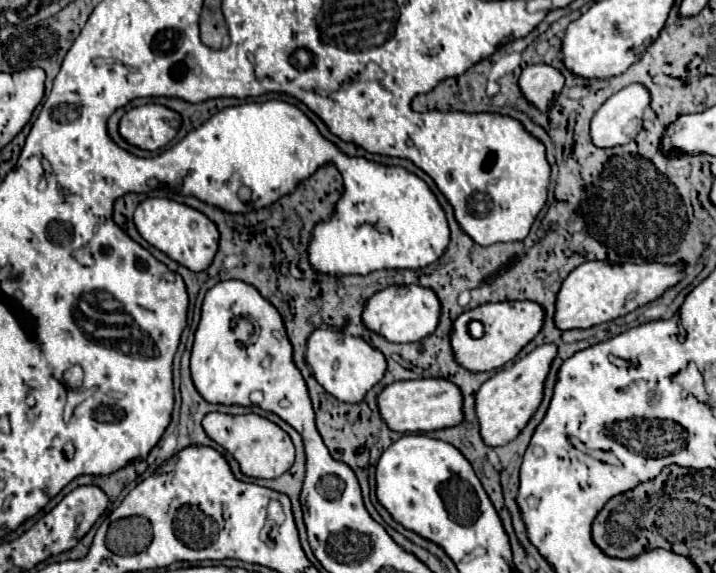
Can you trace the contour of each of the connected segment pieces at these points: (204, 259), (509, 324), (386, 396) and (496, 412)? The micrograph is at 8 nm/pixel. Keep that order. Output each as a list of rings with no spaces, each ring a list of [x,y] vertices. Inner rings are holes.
[[[147,198],[137,206],[137,210],[133,214],[133,222],[137,224],[139,234],[151,246],[155,246],[163,254],[167,254],[171,260],[179,262],[181,266],[185,266],[189,270],[193,270],[193,268],[197,268],[197,272],[205,270],[217,252],[219,232],[217,232],[215,224],[205,214],[201,214],[185,204],[179,204],[179,202],[173,202],[167,198]]]
[[[523,300],[523,302],[483,304],[483,306],[465,310],[463,314],[459,314],[453,320],[453,326],[451,326],[449,342],[451,342],[453,358],[463,368],[469,368],[469,372],[489,372],[489,370],[497,370],[505,362],[513,360],[519,354],[519,350],[537,336],[537,332],[541,330],[541,326],[543,326],[543,310],[541,310],[539,304],[529,302],[529,300]],[[471,318],[481,318],[485,322],[487,336],[483,336],[481,340],[473,340],[465,332],[465,324]]]
[[[403,380],[385,386],[377,394],[377,408],[385,424],[395,432],[431,432],[439,428],[455,426],[463,420],[461,392],[447,380]]]
[[[543,344],[537,346],[533,352],[529,352],[525,358],[513,362],[511,366],[499,370],[495,376],[491,376],[475,394],[475,414],[479,420],[479,434],[481,440],[495,448],[505,446],[511,442],[529,422],[533,412],[537,410],[541,398],[543,398],[543,382],[549,374],[549,366],[557,354],[555,344]]]

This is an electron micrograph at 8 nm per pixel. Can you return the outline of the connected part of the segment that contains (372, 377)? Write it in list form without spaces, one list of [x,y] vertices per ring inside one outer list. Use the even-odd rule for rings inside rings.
[[[317,328],[307,340],[305,360],[315,376],[315,380],[335,398],[343,402],[361,402],[365,392],[375,386],[387,368],[383,354],[371,348],[363,338],[347,336],[343,332],[331,328]]]

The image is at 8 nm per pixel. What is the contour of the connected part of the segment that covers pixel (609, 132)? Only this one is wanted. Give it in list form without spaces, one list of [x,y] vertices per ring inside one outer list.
[[[631,84],[595,112],[591,120],[591,142],[597,148],[613,148],[629,144],[641,130],[643,112],[649,106],[649,92],[641,84]]]

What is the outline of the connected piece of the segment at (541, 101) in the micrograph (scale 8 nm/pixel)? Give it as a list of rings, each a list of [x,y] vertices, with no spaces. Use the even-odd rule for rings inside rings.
[[[547,64],[527,66],[519,78],[519,90],[523,98],[541,112],[547,112],[551,108],[561,88],[563,88],[563,74]]]

